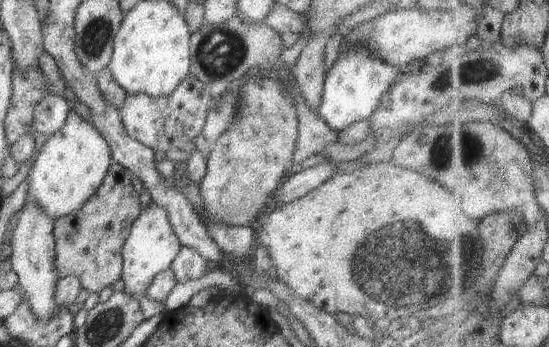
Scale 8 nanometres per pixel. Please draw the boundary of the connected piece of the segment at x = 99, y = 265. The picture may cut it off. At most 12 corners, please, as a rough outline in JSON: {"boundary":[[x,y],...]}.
{"boundary":[[131,172],[55,222],[54,267],[89,294],[122,278],[141,214]]}

